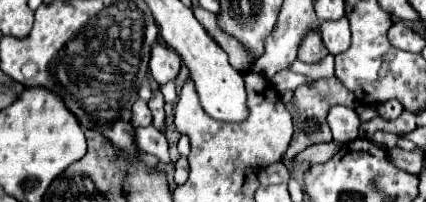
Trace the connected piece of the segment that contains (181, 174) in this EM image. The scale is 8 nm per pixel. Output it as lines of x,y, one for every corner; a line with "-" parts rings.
179,158
175,162
175,182
185,184
187,176
189,176
189,162
187,162
187,158

